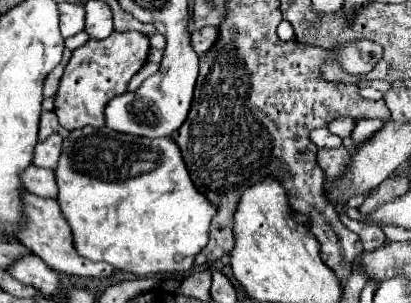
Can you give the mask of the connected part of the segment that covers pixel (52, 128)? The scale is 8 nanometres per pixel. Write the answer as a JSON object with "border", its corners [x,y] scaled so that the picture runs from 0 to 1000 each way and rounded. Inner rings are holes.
{"border":[[[102,370],[102,389],[97,389],[97,442],[92,455],[97,462],[112,462],[122,442],[146,442],[151,455],[165,442],[146,409],[141,409],[141,389],[131,370]]]}

